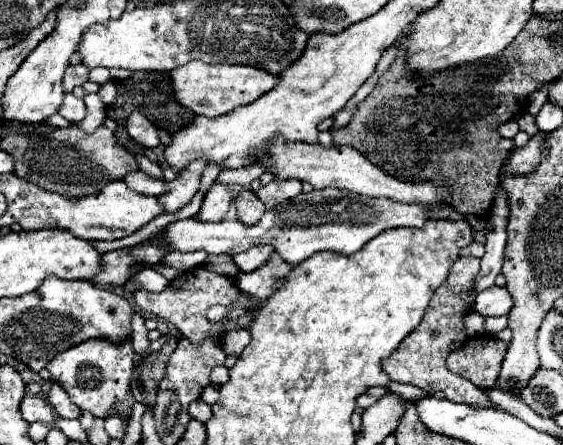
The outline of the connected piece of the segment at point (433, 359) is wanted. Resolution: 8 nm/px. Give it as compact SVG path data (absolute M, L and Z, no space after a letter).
M459 257L455 261L447 281L433 293L419 327L413 333L409 333L405 341L399 343L399 347L389 357L381 361L381 367L391 381L417 385L431 395L443 391L445 397L455 403L477 403L483 407L493 407L481 389L477 389L471 381L451 373L445 367L447 355L459 349L469 339L465 333L465 319L469 313L473 313L473 305L469 297L475 291L475 277L479 273L479 265L481 261L477 257Z

